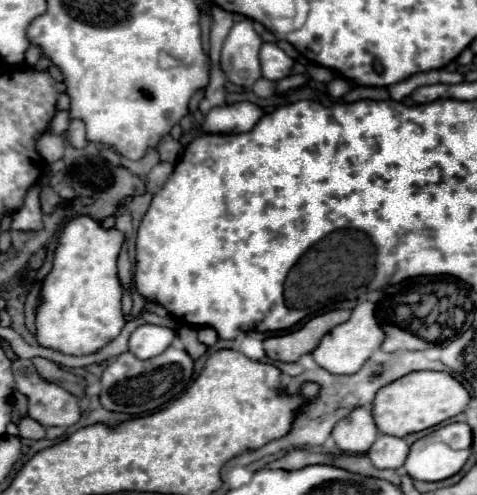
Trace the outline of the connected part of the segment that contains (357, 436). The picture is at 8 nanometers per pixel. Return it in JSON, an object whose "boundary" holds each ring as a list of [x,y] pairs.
{"boundary":[[[355,408],[333,428],[333,438],[343,454],[367,454],[377,436],[379,430],[369,408]]]}

